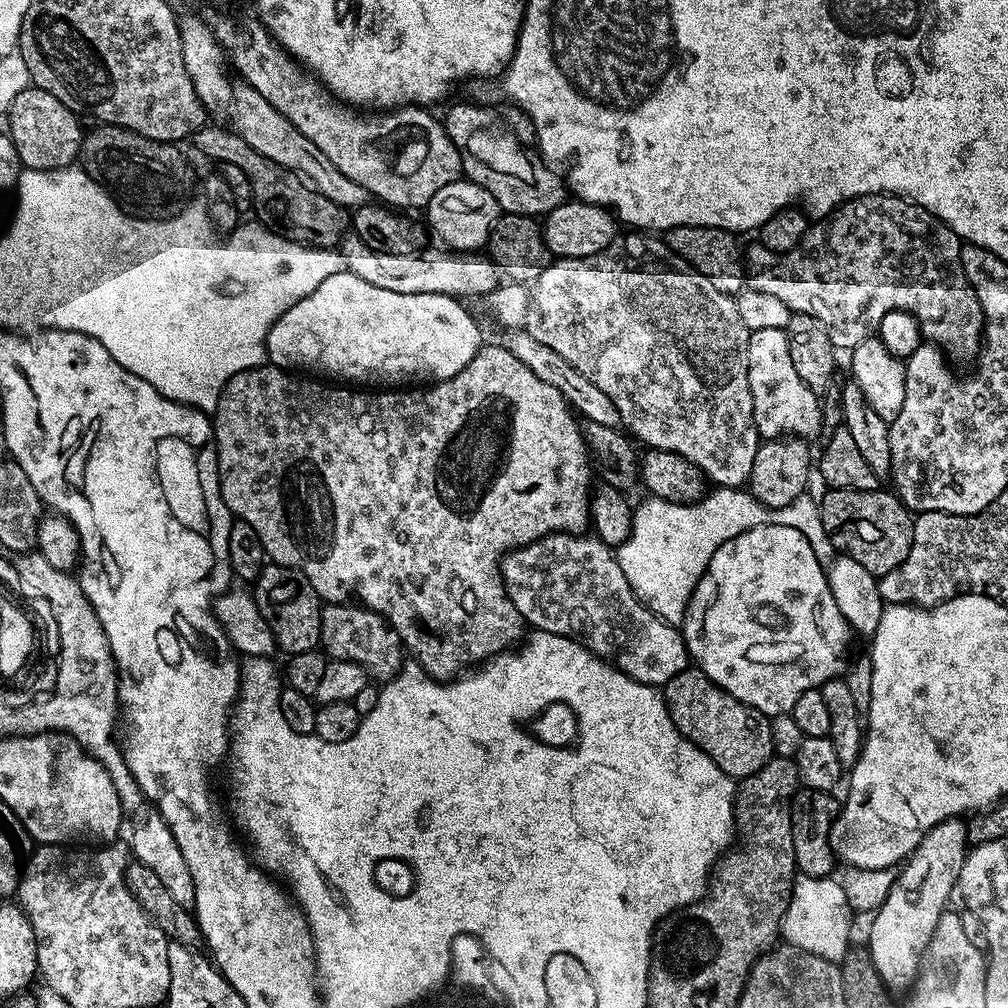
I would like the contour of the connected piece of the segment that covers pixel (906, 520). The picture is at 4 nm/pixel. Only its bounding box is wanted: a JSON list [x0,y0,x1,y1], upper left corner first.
[818,488,913,577]

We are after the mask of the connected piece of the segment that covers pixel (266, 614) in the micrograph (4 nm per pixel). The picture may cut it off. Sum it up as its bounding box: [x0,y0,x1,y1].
[254,563,320,656]

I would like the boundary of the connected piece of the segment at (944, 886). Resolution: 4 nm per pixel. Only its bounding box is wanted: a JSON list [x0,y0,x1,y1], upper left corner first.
[868,819,968,986]

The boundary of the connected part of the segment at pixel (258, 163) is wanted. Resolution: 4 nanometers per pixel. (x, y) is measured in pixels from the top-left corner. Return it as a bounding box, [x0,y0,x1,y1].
[190,126,349,248]

